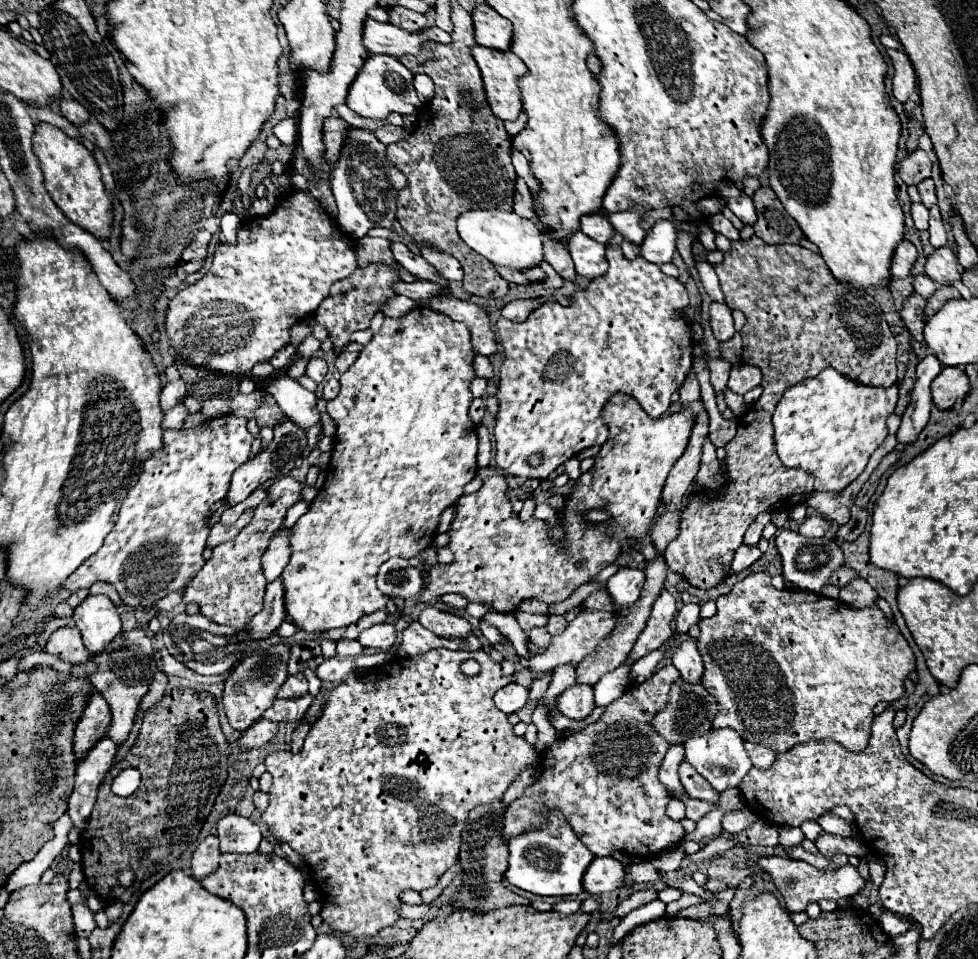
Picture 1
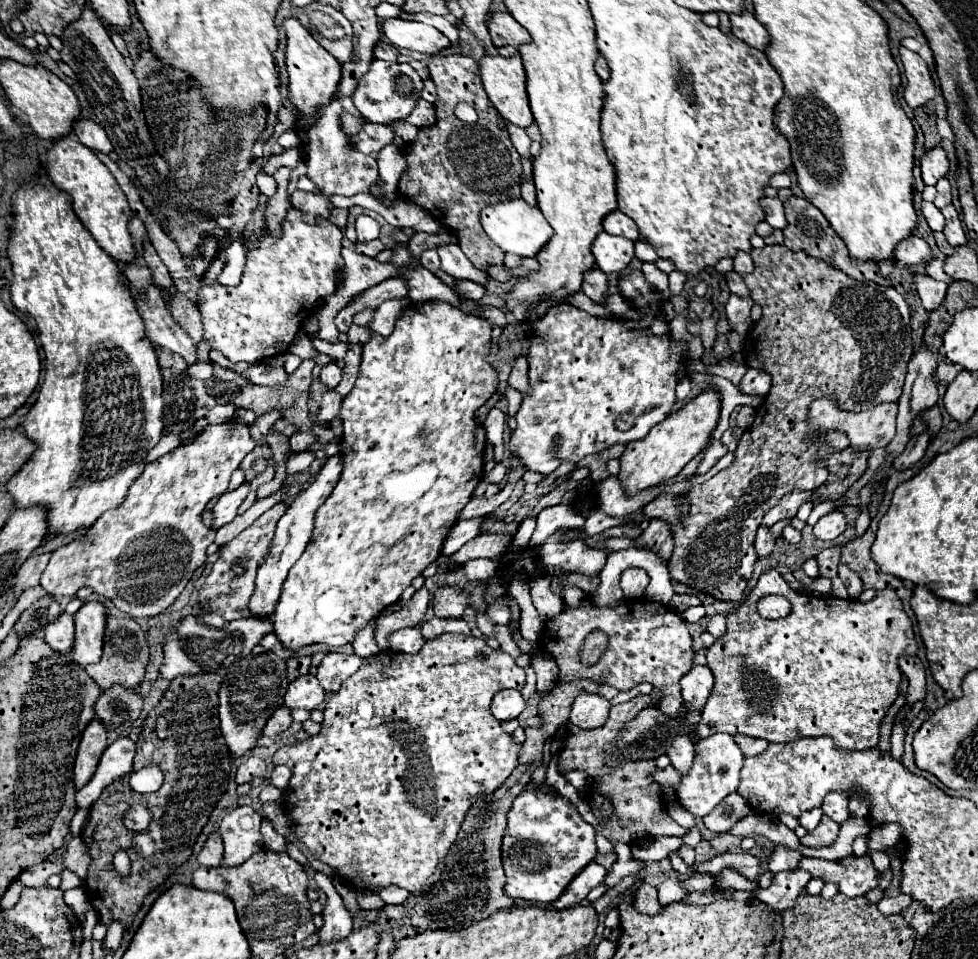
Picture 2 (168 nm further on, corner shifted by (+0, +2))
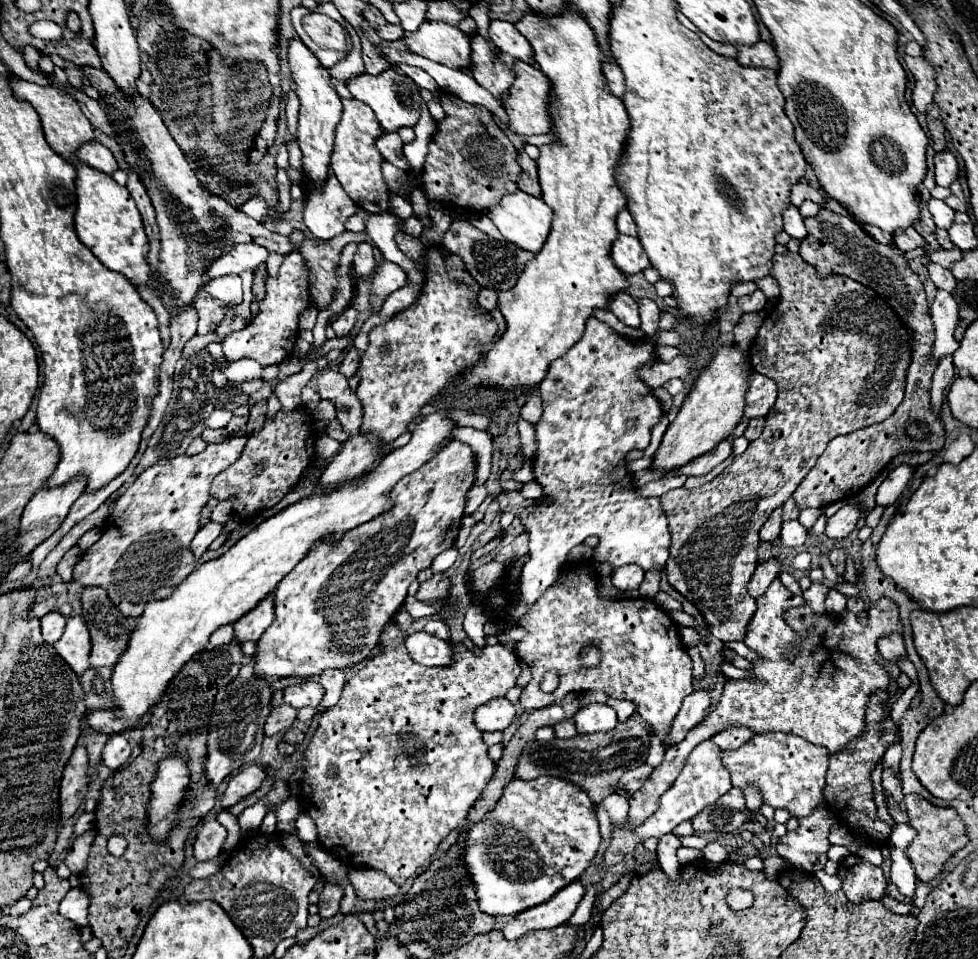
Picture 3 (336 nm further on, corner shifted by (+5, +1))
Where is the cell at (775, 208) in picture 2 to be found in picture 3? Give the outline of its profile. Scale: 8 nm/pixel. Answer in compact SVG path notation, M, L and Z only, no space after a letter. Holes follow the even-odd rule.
M789 205L783 211L783 221L785 221L785 231L793 237L793 239L805 239L807 235L807 227L805 227L805 219L799 213L799 209L795 205Z

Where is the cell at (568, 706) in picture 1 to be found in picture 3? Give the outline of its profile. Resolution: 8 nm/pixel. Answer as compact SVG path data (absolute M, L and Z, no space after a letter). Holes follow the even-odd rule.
M593 703L585 709L579 709L573 719L579 733L605 733L613 731L613 725L617 725L615 709L603 703Z

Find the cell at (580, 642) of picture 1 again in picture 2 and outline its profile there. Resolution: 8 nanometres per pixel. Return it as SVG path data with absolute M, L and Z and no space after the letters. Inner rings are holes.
M442 634L436 640L428 640L418 654L402 654L402 652L380 652L376 656L364 658L362 666L356 674L352 674L338 692L334 692L324 708L324 720L322 730L316 736L310 736L304 742L298 742L294 746L282 746L276 750L272 764L284 764L292 770L292 778L284 790L284 806L286 814L292 820L292 834L306 844L306 848L334 870L334 876L340 878L350 888L358 890L382 890L390 884L396 884L404 890L418 892L424 888L424 884L434 874L436 866L446 858L448 850L452 848L456 834L460 830L460 824L468 812L468 808L486 794L492 794L502 782L512 774L514 766L518 766L518 750L522 744L514 742L512 734L504 732L502 722L490 714L490 700L492 696L502 688L516 688L522 690L526 684L526 674L520 666L516 666L514 658L508 656L502 650L492 650L486 640L474 638L474 636L462 636L462 634ZM478 654L484 654L484 660L478 660ZM426 754L426 756L422 756ZM404 782L404 784L402 784Z

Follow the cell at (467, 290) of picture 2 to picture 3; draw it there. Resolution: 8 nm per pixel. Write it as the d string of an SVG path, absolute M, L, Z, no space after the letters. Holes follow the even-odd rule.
M483 289L481 293L479 293L479 305L483 307L483 309L487 309L487 311L491 311L491 309L495 309L497 307L497 291L493 291L493 289Z

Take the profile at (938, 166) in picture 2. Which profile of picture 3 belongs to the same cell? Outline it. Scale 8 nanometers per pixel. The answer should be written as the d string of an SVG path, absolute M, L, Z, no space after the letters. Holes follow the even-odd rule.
M951 151L935 155L935 181L941 187L949 187L959 177L959 163Z

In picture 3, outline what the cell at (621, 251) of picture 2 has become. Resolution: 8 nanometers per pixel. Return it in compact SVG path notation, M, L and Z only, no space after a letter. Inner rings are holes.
M619 235L617 241L613 243L611 257L613 257L615 265L617 265L625 275L641 273L641 271L645 271L647 267L651 267L649 257L645 255L645 249L641 247L639 237Z

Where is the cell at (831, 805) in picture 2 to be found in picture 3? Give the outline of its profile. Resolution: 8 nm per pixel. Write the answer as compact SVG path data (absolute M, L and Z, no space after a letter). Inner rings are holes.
M775 579L769 585L767 593L757 599L757 611L745 635L745 645L761 655L759 661L753 661L753 669L749 671L757 677L757 681L725 681L723 695L715 711L693 731L689 731L687 737L675 749L669 747L663 763L655 767L645 785L631 795L631 827L637 827L637 823L643 823L659 809L659 797L673 785L689 753L701 741L711 739L725 727L745 725L755 733L793 733L797 737L807 739L809 743L827 747L829 753L845 749L851 739L857 739L865 731L865 709L871 693L879 687L887 689L889 685L889 675L885 673L881 665L881 655L877 651L877 639L893 631L903 631L903 627L899 625L899 609L897 605L893 605L893 601L879 599L867 611L869 621L865 625L861 625L853 613L845 611L839 617L823 615L821 619L817 619L815 627L809 631L807 637L799 637L785 623L783 613L789 607L801 607L803 603L805 599L785 589L779 579ZM791 643L801 645L801 653L793 663L785 661L781 653L781 647L789 647Z

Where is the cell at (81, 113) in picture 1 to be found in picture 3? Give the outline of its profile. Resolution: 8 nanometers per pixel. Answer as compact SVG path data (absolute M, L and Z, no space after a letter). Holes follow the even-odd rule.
M97 141L85 143L85 147L81 145L81 149L77 151L77 159L81 163L85 163L85 165L97 169L97 171L101 171L101 173L107 173L107 175L111 175L113 171L119 169L113 153L105 145L101 145Z

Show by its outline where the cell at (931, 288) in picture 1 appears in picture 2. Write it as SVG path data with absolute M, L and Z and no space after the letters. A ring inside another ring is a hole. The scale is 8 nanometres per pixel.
M930 260L930 262L926 264L926 274L928 274L930 278L934 278L934 280L942 280L942 282L948 284L950 278L944 274L942 264L944 264L944 260Z

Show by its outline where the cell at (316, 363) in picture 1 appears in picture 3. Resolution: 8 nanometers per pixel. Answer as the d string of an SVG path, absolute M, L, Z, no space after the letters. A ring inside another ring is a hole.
M335 369L321 371L317 379L317 393L321 399L329 399L337 407L337 419L343 431L351 437L361 427L361 401L357 393L349 387L345 375Z

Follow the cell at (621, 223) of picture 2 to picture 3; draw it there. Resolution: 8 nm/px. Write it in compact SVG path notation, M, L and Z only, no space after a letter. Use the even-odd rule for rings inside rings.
M623 209L619 215L617 215L617 227L619 227L619 233L625 233L625 235L637 235L637 225L631 217L631 213L627 209Z

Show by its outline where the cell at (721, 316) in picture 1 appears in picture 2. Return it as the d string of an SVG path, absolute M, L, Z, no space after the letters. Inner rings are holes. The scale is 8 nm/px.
M730 296L726 306L724 306L724 318L730 324L730 330L736 334L746 334L750 330L750 308L752 302L748 298L738 298Z

